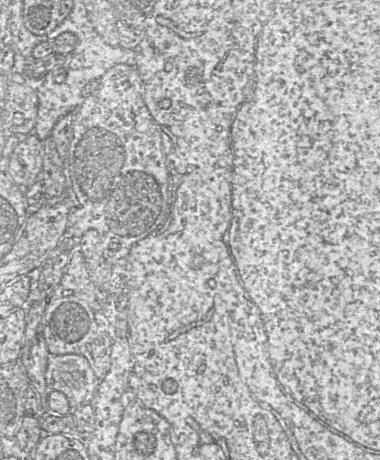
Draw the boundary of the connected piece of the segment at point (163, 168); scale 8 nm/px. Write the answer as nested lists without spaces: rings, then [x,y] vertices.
[[[118,64],[110,68],[98,82],[96,90],[83,98],[82,103],[74,113],[73,138],[69,148],[69,153],[64,161],[64,174],[67,178],[67,189],[74,195],[74,209],[68,216],[66,235],[77,239],[89,229],[95,229],[100,236],[103,246],[103,258],[112,263],[125,263],[132,247],[143,238],[153,233],[165,220],[169,205],[169,176],[163,153],[163,144],[160,129],[155,119],[149,113],[144,98],[142,80],[138,70],[134,66]]]

